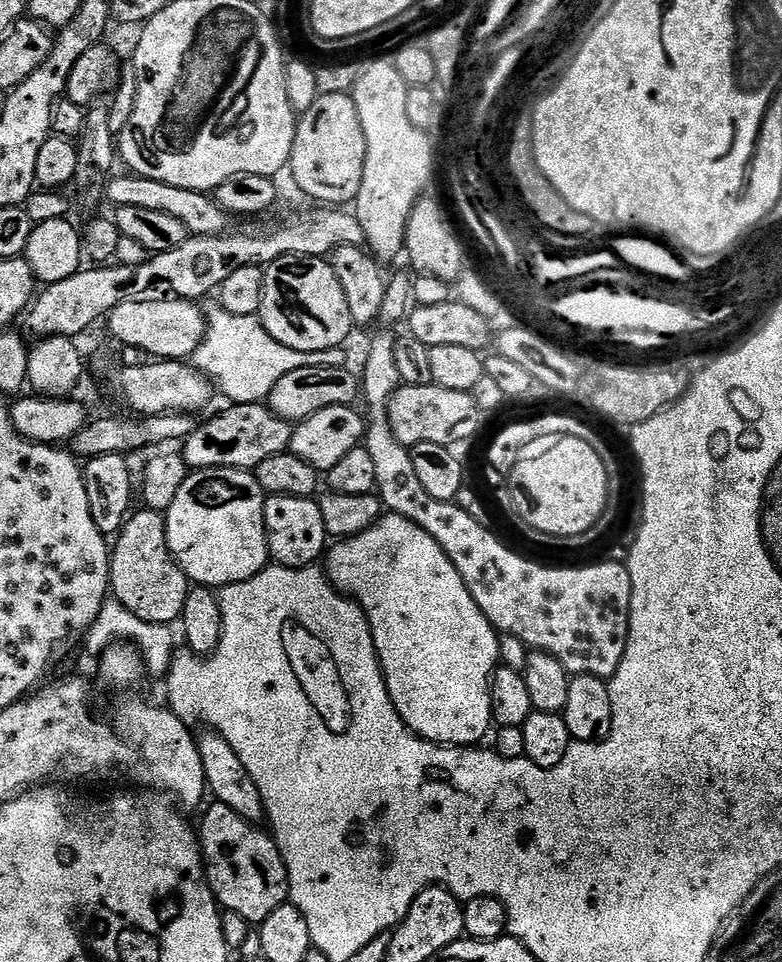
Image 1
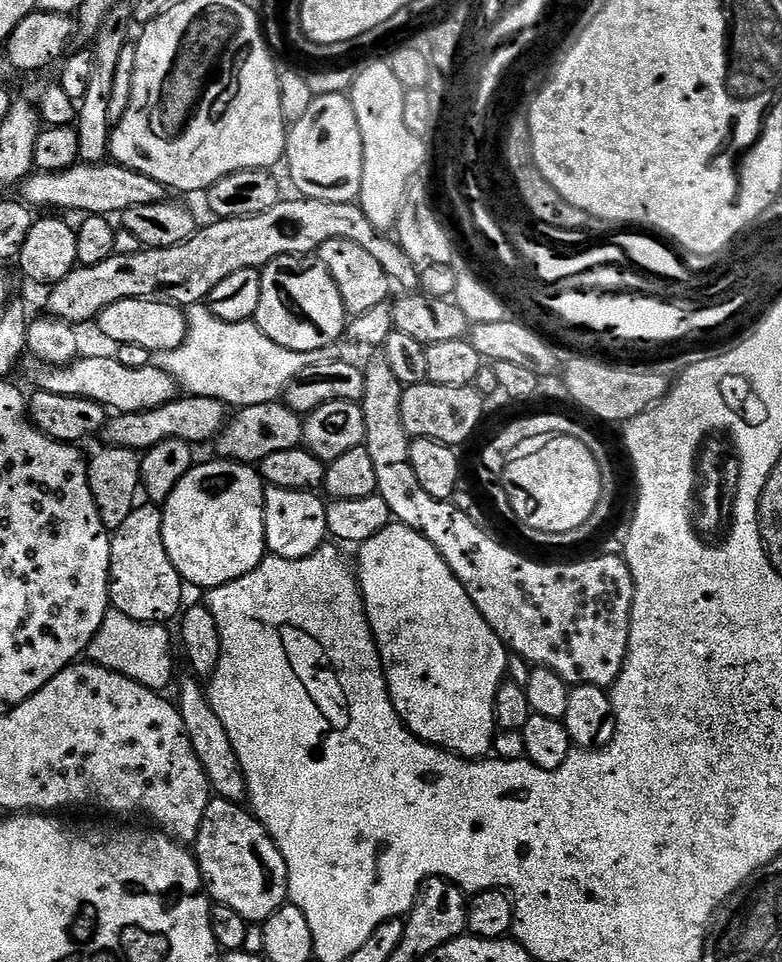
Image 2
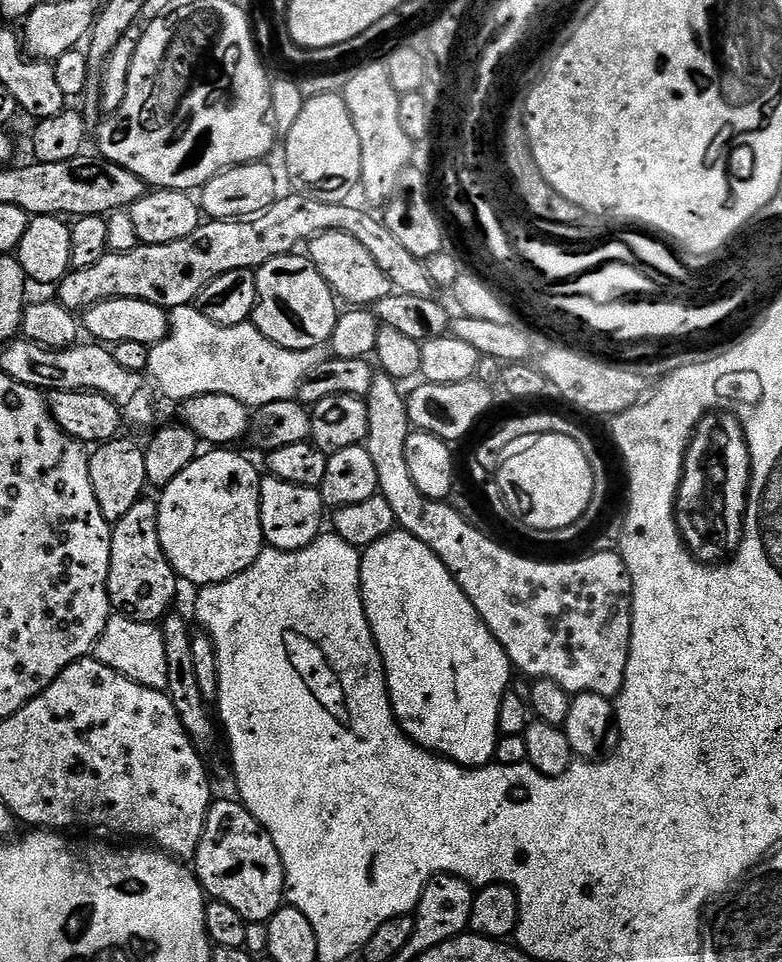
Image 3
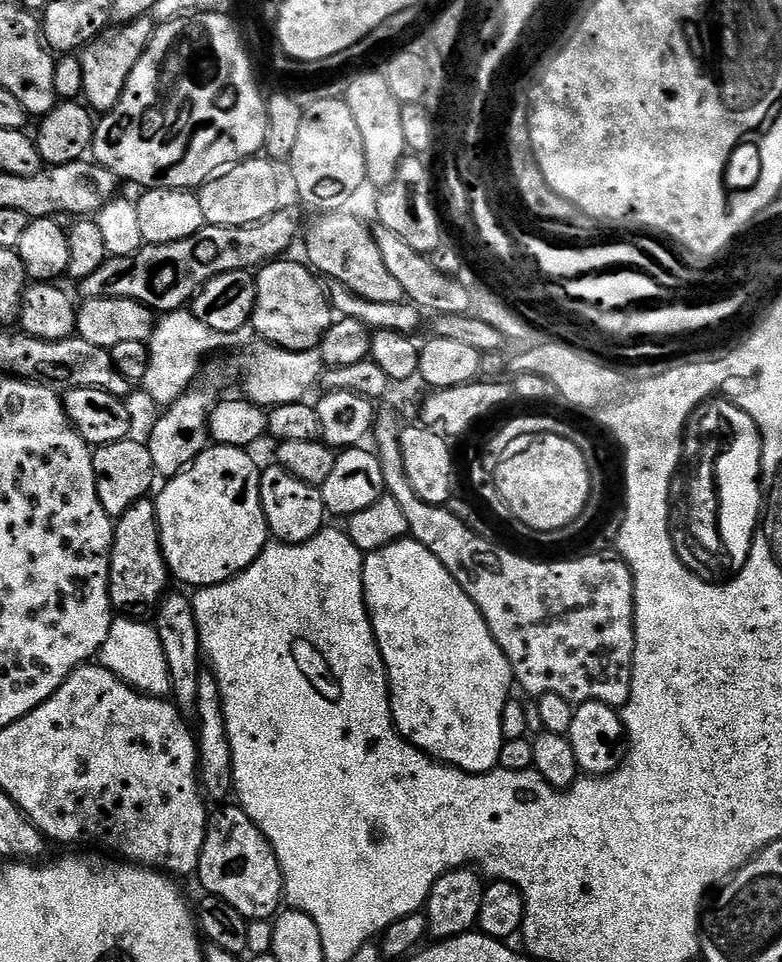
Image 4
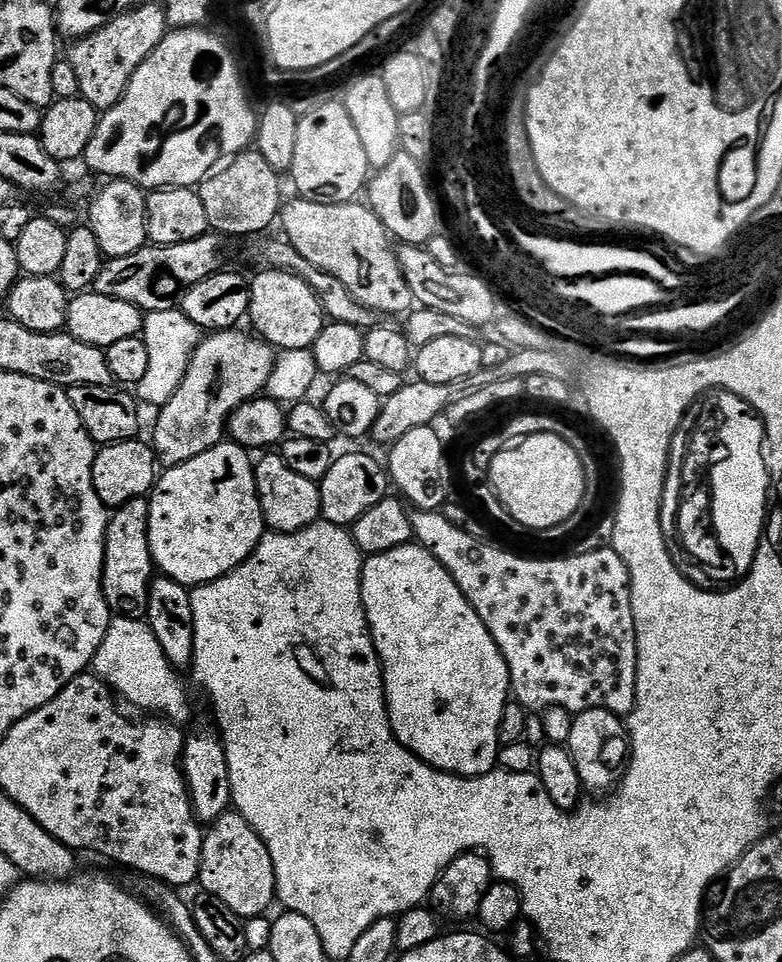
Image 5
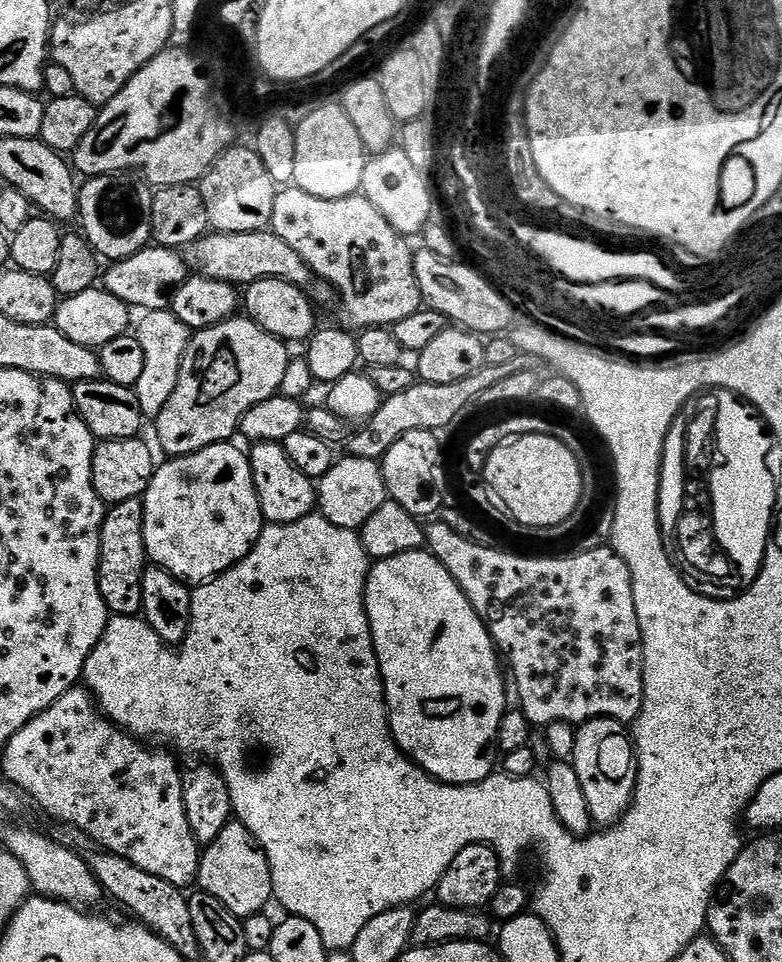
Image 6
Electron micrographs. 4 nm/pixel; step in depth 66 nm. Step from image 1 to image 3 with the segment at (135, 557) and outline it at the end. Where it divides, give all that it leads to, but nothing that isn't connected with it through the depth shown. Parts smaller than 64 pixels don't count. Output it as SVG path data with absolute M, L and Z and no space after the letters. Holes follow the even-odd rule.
M142 498L138 502L134 502L134 506L130 506L130 511L127 514L122 514L122 518L112 524L108 601L111 602L113 609L125 620L133 620L143 624L156 624L169 615L171 608L168 607L176 600L178 577L162 550L162 542L158 534L158 514L160 510L157 501L148 499Z

